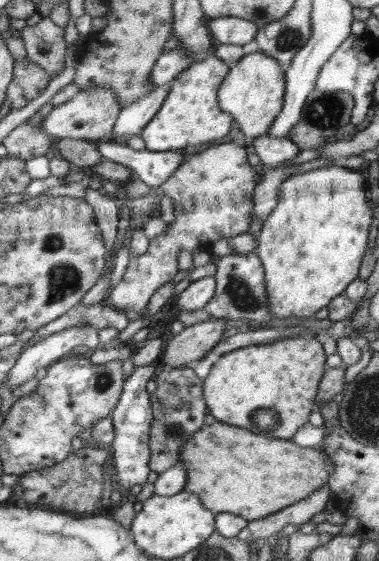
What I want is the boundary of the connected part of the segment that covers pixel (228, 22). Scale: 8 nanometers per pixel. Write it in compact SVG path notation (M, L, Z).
M224 16L207 21L211 36L219 40L220 44L249 44L260 30L255 21L245 20L243 17Z

